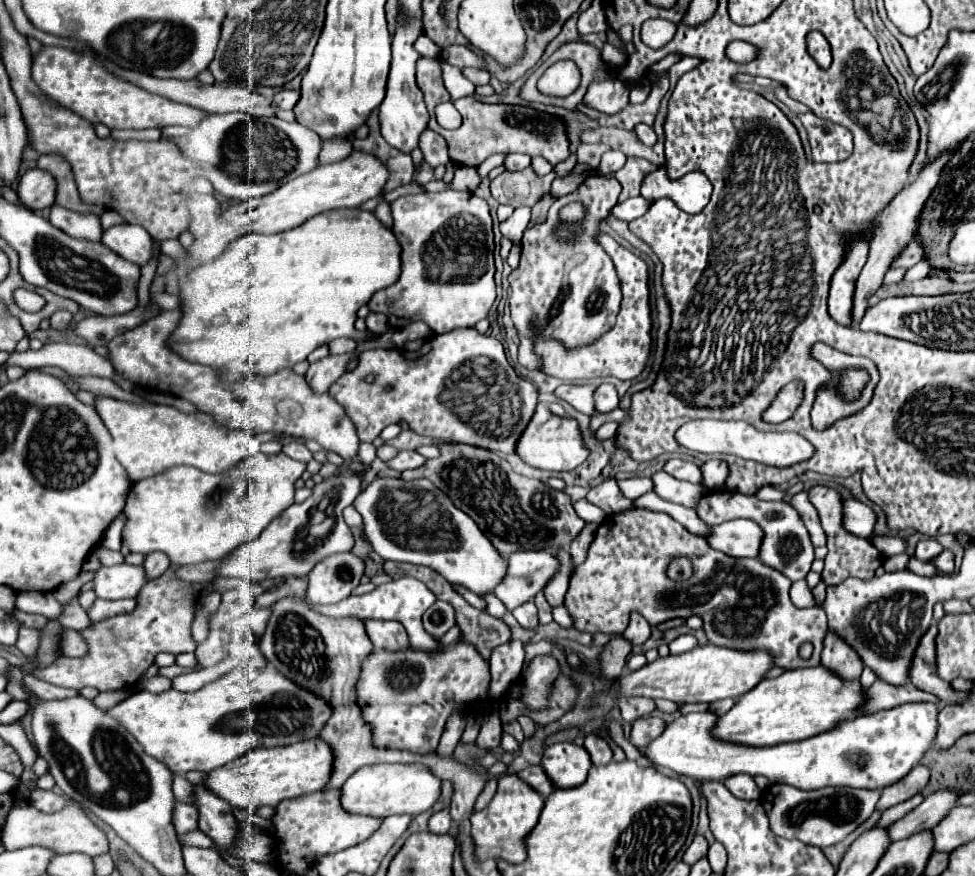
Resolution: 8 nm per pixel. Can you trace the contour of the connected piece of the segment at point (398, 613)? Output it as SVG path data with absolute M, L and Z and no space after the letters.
M401 577L401 579L379 585L373 593L367 593L367 595L361 595L361 597L351 595L351 597L347 597L345 601L341 601L337 605L309 605L309 607L315 613L335 617L335 619L337 617L353 617L353 619L359 619L359 621L367 621L367 619L393 619L393 621L399 621L407 629L411 647L415 647L419 651L435 651L435 649L439 649L435 645L435 639L421 629L421 615L433 603L435 603L435 595L427 589L427 585L423 585L421 581L411 579L411 577Z

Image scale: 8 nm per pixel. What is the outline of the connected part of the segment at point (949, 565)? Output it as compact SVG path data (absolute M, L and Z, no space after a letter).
M951 551L939 553L931 563L933 563L939 571L943 571L943 573L953 573L953 553L951 553Z

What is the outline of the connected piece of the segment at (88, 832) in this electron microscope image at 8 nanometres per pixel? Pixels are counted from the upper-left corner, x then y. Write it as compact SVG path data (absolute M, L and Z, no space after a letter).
M33 805L15 807L15 811L11 811L7 815L7 823L3 827L1 841L7 851L23 849L29 845L43 845L43 847L51 847L57 853L85 853L89 857L107 853L107 839L105 839L103 831L85 815L83 809L79 809L75 805L69 805L63 811L57 811L51 815L35 809Z

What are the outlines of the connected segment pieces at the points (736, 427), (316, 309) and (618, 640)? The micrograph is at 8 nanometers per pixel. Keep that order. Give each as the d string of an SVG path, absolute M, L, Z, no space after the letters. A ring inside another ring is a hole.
M713 419L689 421L677 431L675 437L683 447L697 453L707 453L707 455L723 453L723 455L735 455L735 457L743 455L741 459L756 461L771 467L793 467L801 461L811 459L813 455L813 445L797 433L759 433L755 431L755 427L751 427L745 421L713 421ZM747 453L751 453L751 457L747 457Z
M334 209L283 233L247 233L235 239L219 259L193 269L181 279L183 319L171 335L169 345L187 361L219 369L223 379L229 381L237 381L247 373L273 375L305 361L315 347L331 343L337 337L349 337L358 343L370 337L368 329L357 331L353 327L357 309L367 305L373 293L395 283L399 271L399 241L371 211Z
M621 635L613 637L601 653L601 675L607 677L607 679L619 677L623 673L625 659L631 653L631 647L633 645L627 639L623 639Z

